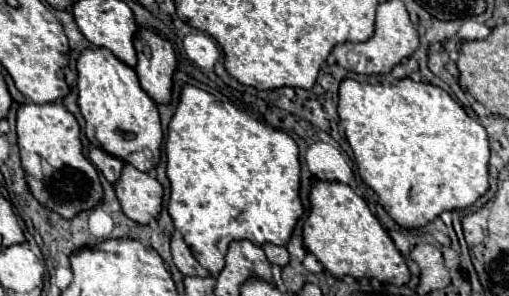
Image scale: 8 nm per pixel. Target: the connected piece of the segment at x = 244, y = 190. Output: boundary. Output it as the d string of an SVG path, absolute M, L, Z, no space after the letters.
M185 86L183 92L181 92L181 100L179 100L177 112L175 112L175 116L173 116L171 122L169 122L165 150L167 150L167 178L169 178L169 182L171 182L171 198L169 198L169 206L167 206L167 208L169 208L169 214L171 214L171 218L173 218L175 228L183 234L183 238L185 238L187 246L191 248L193 256L197 258L197 262L199 262L203 268L207 268L215 278L217 278L219 272L223 270L227 246L229 246L233 240L249 240L249 242L253 242L253 244L257 244L257 246L263 246L263 244L267 244L267 242L277 244L277 246L285 246L285 244L289 242L291 232L293 232L297 220L299 220L301 214L303 214L303 204L301 204L301 198L299 198L299 186L301 186L299 146L297 146L297 142L295 142L287 132L275 130L273 126L263 124L263 122L251 118L247 112L235 108L228 100L221 101L205 90L195 88L195 86Z

